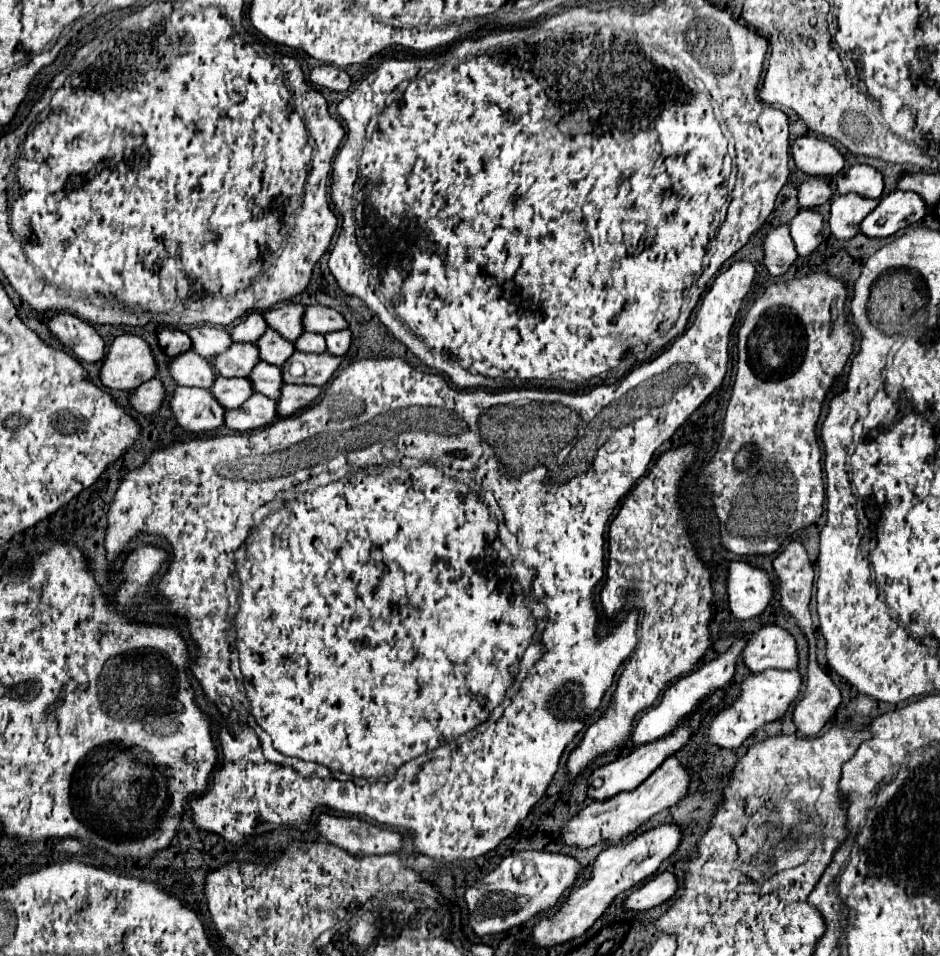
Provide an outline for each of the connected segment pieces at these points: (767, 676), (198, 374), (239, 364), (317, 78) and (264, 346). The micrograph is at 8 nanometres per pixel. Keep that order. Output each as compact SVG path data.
M764 670L760 674L746 676L738 686L740 694L736 696L736 700L712 716L710 726L704 732L706 744L718 748L738 748L762 724L780 718L788 710L790 702L798 696L800 686L802 680L798 670Z
M192 350L172 358L168 362L168 370L170 370L172 380L178 386L210 388L212 380L216 378L216 372L212 372L212 368L208 368L208 360L202 356L196 356L196 352L192 352Z
M230 344L224 352L210 358L214 370L226 378L246 378L256 362L258 360L254 344Z
M318 66L310 72L310 82L314 86L320 86L320 88L328 88L328 90L336 90L336 92L344 92L348 90L350 86L350 78L344 70L340 68L334 68L334 66Z
M268 330L258 338L256 344L258 344L260 360L266 360L268 364L276 364L276 366L284 364L284 358L288 358L294 352L292 344L280 340L280 336L276 336L274 332L268 332Z

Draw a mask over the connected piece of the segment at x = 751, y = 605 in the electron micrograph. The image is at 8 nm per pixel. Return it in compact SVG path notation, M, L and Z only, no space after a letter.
M730 562L726 572L728 612L736 620L750 620L764 612L772 600L772 580L762 568L748 562Z

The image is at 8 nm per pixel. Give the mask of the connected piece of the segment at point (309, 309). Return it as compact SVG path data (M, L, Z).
M306 306L302 316L302 328L304 332L316 332L316 334L328 334L334 330L344 330L346 320L340 312L326 308L326 306Z

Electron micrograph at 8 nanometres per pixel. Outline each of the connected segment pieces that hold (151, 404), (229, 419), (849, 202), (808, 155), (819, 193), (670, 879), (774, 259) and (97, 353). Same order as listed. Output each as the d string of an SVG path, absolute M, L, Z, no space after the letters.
M152 378L152 380L144 382L142 386L138 386L128 398L130 408L138 414L152 414L160 408L162 402L164 402L164 386L156 378Z
M254 394L240 408L224 412L224 426L228 426L230 430L246 432L262 428L264 424L274 422L274 418L276 418L276 402L268 400L266 396Z
M842 194L832 200L830 206L830 230L838 240L848 240L860 232L860 220L876 208L880 200L868 200L856 194Z
M800 136L792 144L796 166L808 176L830 176L844 168L842 154L824 138Z
M810 178L798 186L798 204L800 208L816 208L832 198L832 190L826 182Z
M664 872L654 876L652 880L648 880L642 888L630 892L624 900L622 900L622 908L624 910L650 910L654 906L660 906L662 902L670 900L672 894L676 892L678 882L676 876Z
M778 226L770 230L762 248L764 248L764 266L768 268L770 276L784 274L798 258L788 226Z
M56 314L48 320L50 334L66 348L70 348L84 362L98 362L104 358L104 342L100 334L72 314Z

